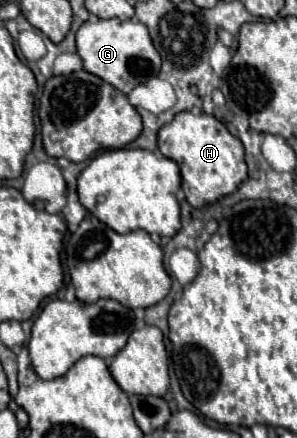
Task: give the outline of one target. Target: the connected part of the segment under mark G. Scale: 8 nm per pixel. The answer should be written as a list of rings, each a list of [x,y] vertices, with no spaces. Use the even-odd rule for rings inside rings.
[[[91,16],[77,30],[77,54],[83,60],[83,70],[109,82],[123,94],[129,94],[137,84],[143,84],[151,76],[157,76],[161,68],[161,56],[151,44],[147,26],[139,20],[101,20]]]

